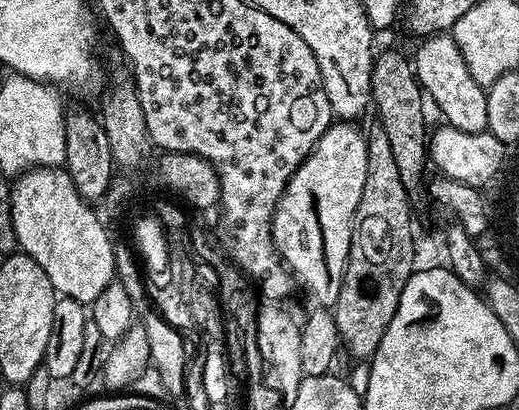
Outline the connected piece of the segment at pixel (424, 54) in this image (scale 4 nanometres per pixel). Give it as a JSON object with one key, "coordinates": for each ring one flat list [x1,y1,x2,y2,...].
{"coordinates":[[439,32,418,43,419,51,413,55,415,77,423,87,426,97,439,105,446,125,452,130,482,134,487,130,489,108,487,107,487,92,485,87,477,84,457,48,455,39,450,33]]}

